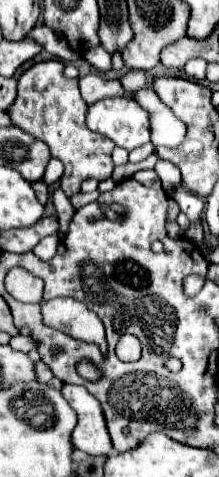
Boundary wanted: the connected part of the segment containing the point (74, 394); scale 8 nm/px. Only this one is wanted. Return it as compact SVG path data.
M63 386L63 396L77 414L77 428L73 432L73 446L87 452L89 456L107 456L113 450L107 422L101 404L85 386Z

